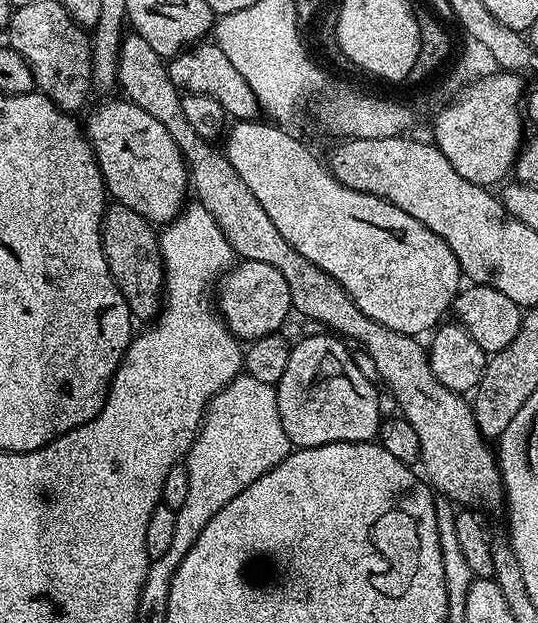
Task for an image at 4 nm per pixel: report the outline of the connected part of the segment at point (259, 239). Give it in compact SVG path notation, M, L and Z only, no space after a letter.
M129 31L122 36L117 56L117 84L120 92L125 92L122 94L128 100L143 107L143 111L147 111L147 115L155 115L155 119L159 119L159 123L163 123L163 127L167 127L171 139L175 139L179 151L185 157L192 192L197 192L196 200L207 207L207 211L211 211L211 215L219 223L223 235L231 243L234 254L246 261L271 263L271 267L275 267L275 271L279 271L279 275L283 275L283 279L287 279L287 287L291 291L291 303L296 312L301 312L309 321L318 321L319 324L326 325L324 327L326 330L332 331L342 338L354 337L369 352L369 357L373 360L378 375L385 380L386 387L393 392L393 397L397 400L398 407L401 408L398 409L400 416L405 417L407 423L411 423L411 427L415 427L415 432L419 435L419 451L421 452L419 465L420 468L425 468L424 480L440 496L449 498L450 501L461 507L477 507L473 505L479 504L480 501L485 505L502 504L503 486L499 457L494 446L492 449L489 446L492 444L479 431L472 404L462 394L443 387L443 383L439 383L439 379L435 379L435 371L431 371L426 346L420 345L417 342L420 340L416 336L391 331L391 327L383 327L379 323L375 323L375 319L363 315L363 311L359 311L359 307L351 299L351 295L347 295L347 291L338 281L331 279L331 275L327 275L327 271L315 267L315 263L303 259L303 255L299 255L299 251L295 251L295 247L291 247L291 243L287 243L287 239L283 239L283 235L279 235L275 223L271 223L267 211L263 211L263 207L259 207L259 199L255 199L255 195L251 195L247 183L243 183L243 179L239 179L239 174L235 172L235 167L231 167L224 152L219 151L218 146L216 149L213 146L216 144L201 137L199 131L195 131L195 127L191 127L191 123L187 123L187 119L181 113L182 94L171 83L166 62L147 44L147 39L143 39L143 35Z

